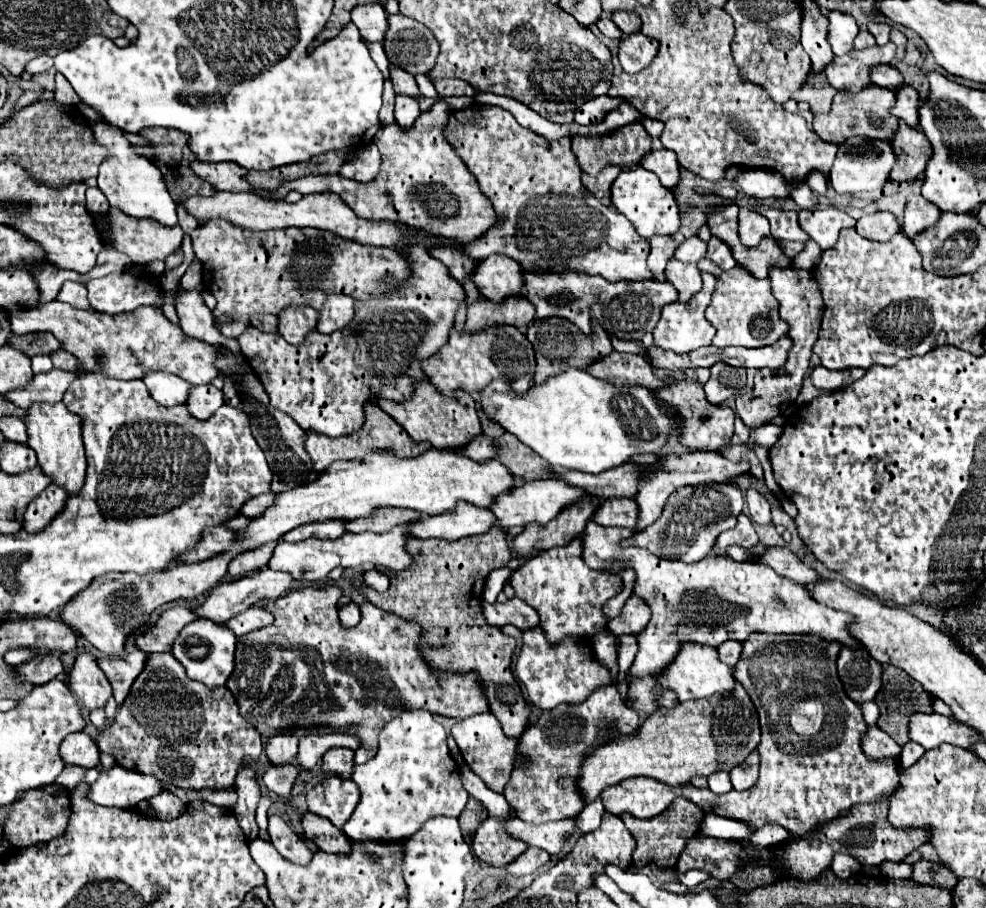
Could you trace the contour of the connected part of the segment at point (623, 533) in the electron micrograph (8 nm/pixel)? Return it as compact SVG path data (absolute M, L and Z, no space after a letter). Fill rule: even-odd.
M593 520L587 522L583 532L585 564L593 570L609 570L613 562L625 562L625 568L635 568L637 582L633 594L645 600L653 612L649 624L637 636L639 650L629 668L629 678L659 676L675 660L685 642L717 648L725 640L745 642L751 632L819 634L825 640L837 640L845 646L859 648L859 642L853 640L847 630L847 624L853 620L851 614L815 602L805 586L775 574L773 568L755 562L735 562L713 554L691 564L663 560L643 548L621 548L619 540L631 534L633 530L601 526Z

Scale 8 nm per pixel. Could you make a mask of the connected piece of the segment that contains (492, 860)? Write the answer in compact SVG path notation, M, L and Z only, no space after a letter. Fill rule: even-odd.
M487 818L473 838L473 852L491 866L505 866L523 852L523 842L507 834L503 822Z

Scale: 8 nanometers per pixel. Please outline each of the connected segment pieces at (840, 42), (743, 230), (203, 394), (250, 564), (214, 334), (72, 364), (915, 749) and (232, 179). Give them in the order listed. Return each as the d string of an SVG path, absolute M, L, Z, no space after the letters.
M829 12L829 34L827 40L833 48L833 54L843 56L853 50L853 40L859 34L859 26L853 16L843 14L843 12Z
M741 206L739 236L745 246L757 246L763 236L771 236L769 234L769 220L765 216L749 210L747 206Z
M205 384L205 386L193 386L193 388L191 388L187 406L189 406L189 412L191 412L195 418L205 420L205 418L209 418L223 402L225 402L223 392L217 390L215 386L211 386L211 384Z
M275 542L259 546L255 550L251 550L251 552L241 552L239 556L235 556L235 560L231 560L231 564L229 564L229 576L241 578L241 576L257 574L263 566L269 564L273 548L275 548Z
M185 290L177 300L175 308L179 314L181 330L195 340L209 342L209 344L225 344L234 353L240 354L240 347L237 339L223 338L221 332L215 328L213 314L205 306L201 298L201 290Z
M55 350L49 354L51 360L53 360L53 366L55 368L61 368L61 370L75 370L77 368L77 358L65 350Z
M907 742L901 750L901 766L903 768L909 768L913 762L917 762L921 756L923 756L925 748L921 744L915 744L915 742Z
M193 160L191 170L205 182L209 182L215 190L225 190L225 192L251 192L251 186L245 180L247 170L239 168L239 164L231 162L217 162L217 164L207 164Z

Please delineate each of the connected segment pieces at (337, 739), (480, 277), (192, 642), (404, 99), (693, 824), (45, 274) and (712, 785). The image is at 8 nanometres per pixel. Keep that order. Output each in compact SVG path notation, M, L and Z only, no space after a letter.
M311 732L305 734L299 740L299 752L297 752L297 766L301 770L311 770L317 766L323 758L323 754L333 746L345 746L355 750L359 740L355 740L353 734L341 734L341 732Z
M501 254L485 258L477 266L473 282L479 292L495 304L503 304L503 300L507 300L509 296L523 294L523 270L519 262Z
M203 618L203 620L187 624L179 632L179 636L173 644L173 656L185 666L187 676L191 680L203 682L207 688L213 690L213 688L225 686L235 668L235 642L237 642L237 638L235 638L233 630Z
M397 96L395 98L395 122L407 130L413 126L415 118L419 118L421 110L419 110L419 102L409 98L409 96Z
M675 798L669 804L669 808L655 818L643 820L643 818L635 818L631 814L621 814L621 818L623 818L625 826L629 828L629 832L633 834L633 838L637 840L637 848L633 852L635 864L657 862L661 866L673 866L677 856L681 854L687 838L691 838L699 832L699 824L703 820L703 810L685 798Z
M43 264L41 268L37 268L35 272L31 272L31 276L37 280L39 290L41 290L41 304L51 302L57 298L59 288L63 286L63 282L67 280L79 280L79 274L73 270L59 270L55 266L51 266L51 270L47 268L47 264Z
M715 772L715 774L709 778L709 790L715 792L715 794L727 794L727 792L731 792L733 786L731 786L729 774L727 774L727 772Z

